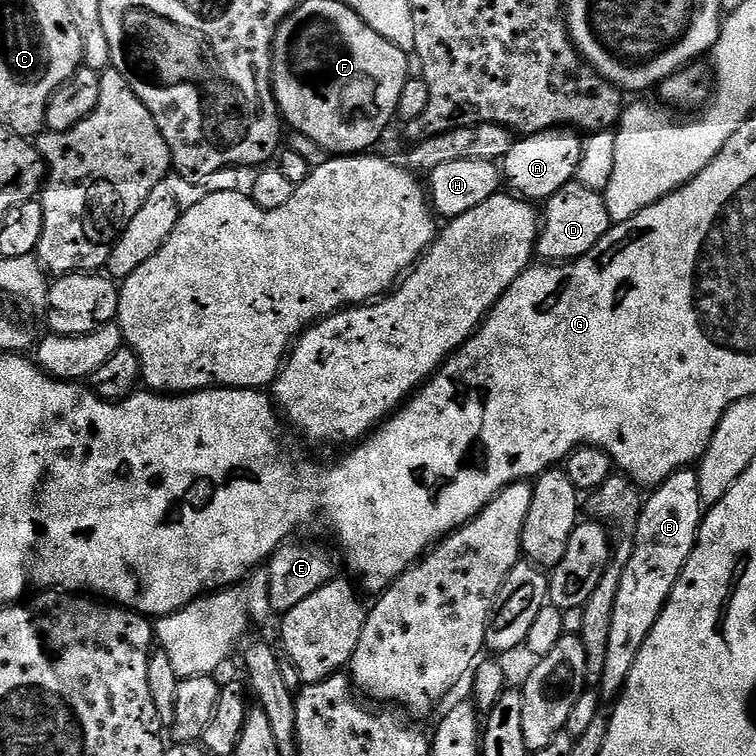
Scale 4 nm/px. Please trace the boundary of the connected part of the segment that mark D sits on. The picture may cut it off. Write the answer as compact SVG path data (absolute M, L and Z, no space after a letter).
M581 182L562 186L543 205L540 237L536 240L536 256L549 264L566 264L594 250L598 242L609 230L614 221L606 210L606 202L599 191L587 188Z

